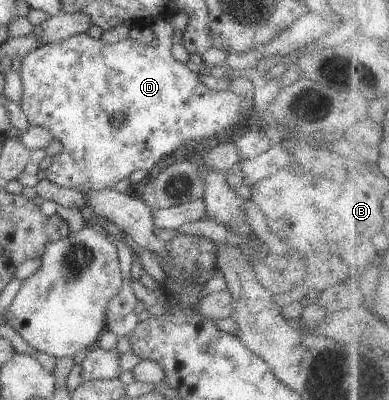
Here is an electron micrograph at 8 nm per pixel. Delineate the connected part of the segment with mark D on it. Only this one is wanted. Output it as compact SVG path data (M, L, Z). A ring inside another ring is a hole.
M78 33L64 40L53 42L51 44L42 44L36 50L33 50L29 56L25 56L22 60L23 65L20 71L20 78L23 84L23 98L21 98L21 110L27 115L27 119L32 127L43 126L51 132L51 136L55 140L59 140L62 144L62 150L59 154L52 158L49 168L45 170L47 179L58 186L77 189L85 194L91 190L103 190L103 188L114 188L117 182L128 178L132 172L139 169L148 172L155 171L161 164L167 160L177 158L180 150L187 144L197 142L198 140L208 140L215 142L221 133L233 131L235 136L244 129L243 124L251 116L254 96L251 94L237 95L228 90L211 90L202 84L196 74L191 72L185 64L178 62L172 56L172 50L167 46L150 46L132 40L130 38L121 40L117 44L105 44L104 41L95 40L86 33ZM115 114L123 114L123 122L119 126L113 126L113 116Z

